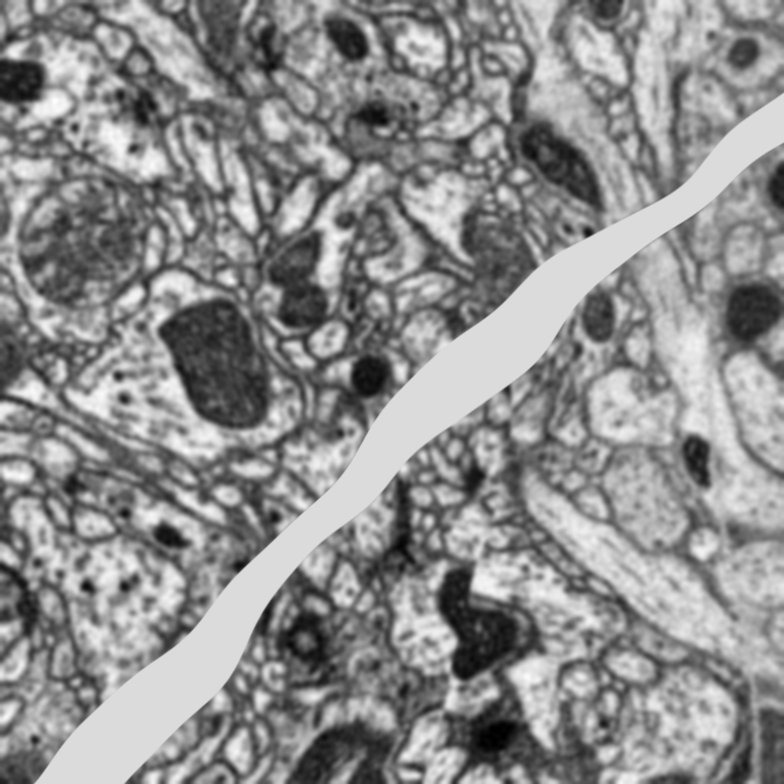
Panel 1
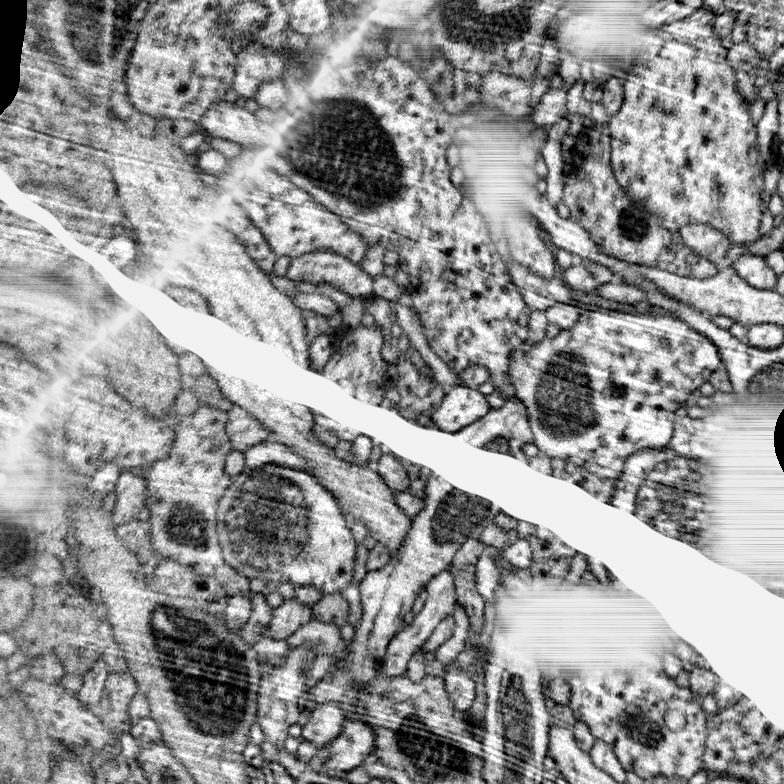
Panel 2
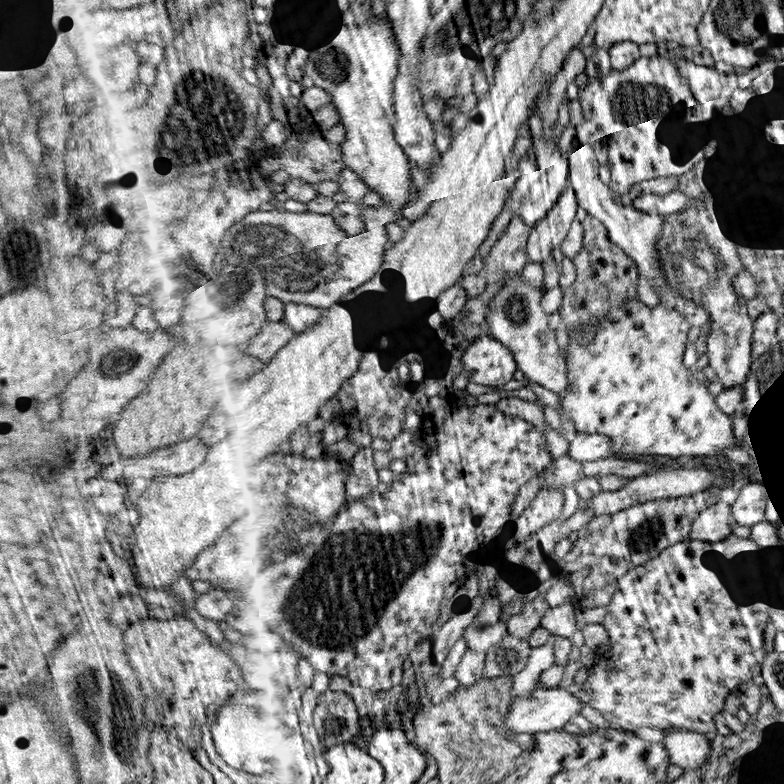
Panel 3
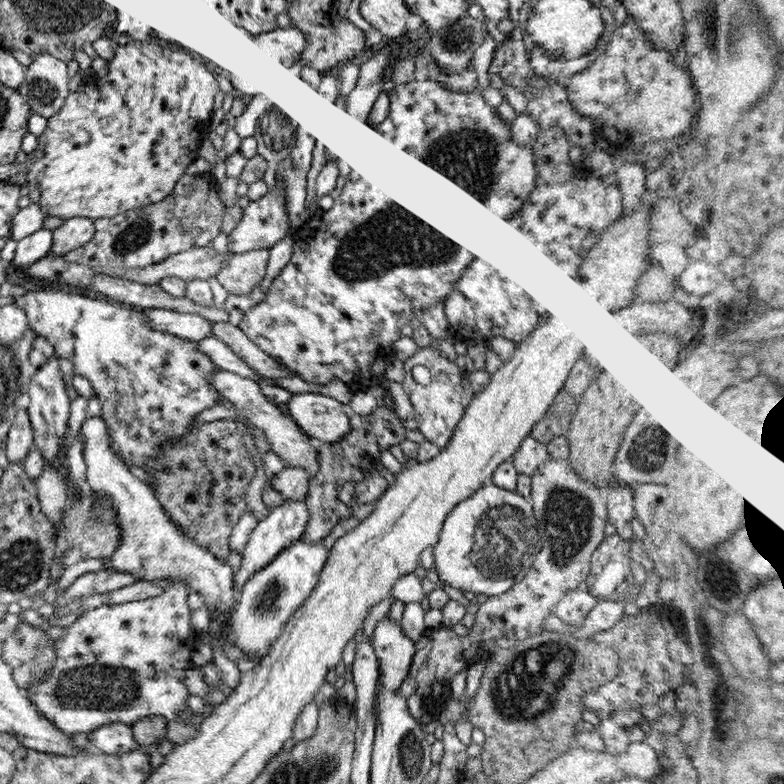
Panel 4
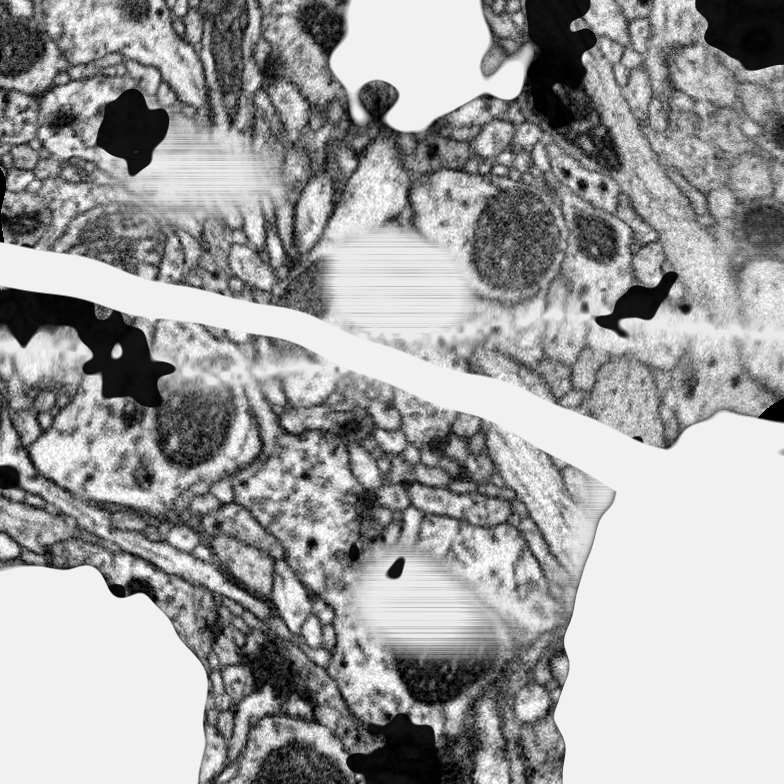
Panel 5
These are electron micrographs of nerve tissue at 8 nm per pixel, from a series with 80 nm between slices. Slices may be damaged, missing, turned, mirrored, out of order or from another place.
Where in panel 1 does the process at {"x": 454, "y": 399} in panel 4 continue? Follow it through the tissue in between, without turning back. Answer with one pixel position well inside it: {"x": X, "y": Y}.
{"x": 426, "y": 335}

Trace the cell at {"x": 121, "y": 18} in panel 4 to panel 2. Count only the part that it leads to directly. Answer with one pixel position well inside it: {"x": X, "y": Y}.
{"x": 679, "y": 2}

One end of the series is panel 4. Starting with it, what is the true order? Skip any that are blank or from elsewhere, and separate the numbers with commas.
4, 3, 2, 5, 1

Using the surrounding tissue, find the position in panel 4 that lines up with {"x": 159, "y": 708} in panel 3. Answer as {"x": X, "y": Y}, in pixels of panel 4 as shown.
{"x": 663, "y": 39}

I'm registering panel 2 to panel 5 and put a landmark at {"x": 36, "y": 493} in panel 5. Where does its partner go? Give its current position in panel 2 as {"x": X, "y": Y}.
{"x": 716, "y": 324}

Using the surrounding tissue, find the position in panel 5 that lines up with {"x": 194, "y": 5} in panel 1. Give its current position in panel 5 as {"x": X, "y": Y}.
{"x": 208, "y": 36}

